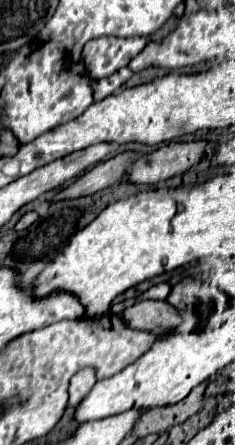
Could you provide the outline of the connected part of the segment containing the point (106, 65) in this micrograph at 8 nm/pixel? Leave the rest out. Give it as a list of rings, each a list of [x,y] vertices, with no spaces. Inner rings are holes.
[[[131,37],[131,39],[93,39],[87,42],[82,51],[87,75],[93,79],[109,77],[111,73],[127,67],[129,61],[145,49],[145,37]]]

